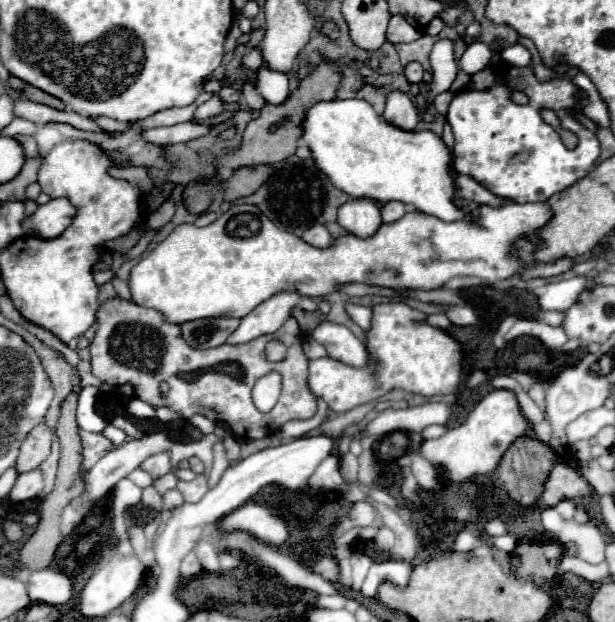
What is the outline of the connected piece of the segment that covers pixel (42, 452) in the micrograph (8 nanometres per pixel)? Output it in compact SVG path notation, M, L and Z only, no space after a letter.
M46 422L36 424L20 446L20 456L18 456L18 462L16 462L16 470L20 474L24 474L24 472L30 472L30 470L38 468L50 456L52 438L54 438L54 434L52 434L52 430Z

